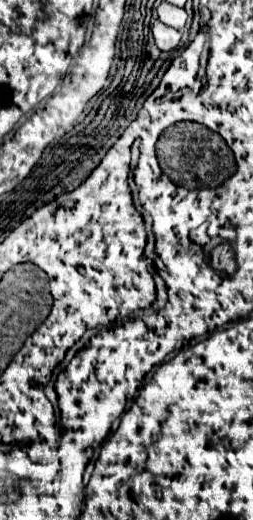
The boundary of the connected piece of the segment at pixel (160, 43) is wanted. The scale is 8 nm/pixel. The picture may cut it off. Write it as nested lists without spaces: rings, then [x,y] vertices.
[[[155,21],[155,25],[151,27],[151,33],[153,33],[155,43],[161,51],[173,51],[181,41],[181,33],[161,21]]]

